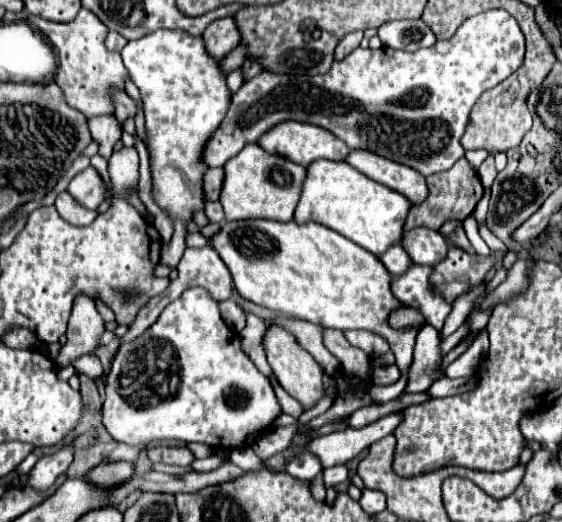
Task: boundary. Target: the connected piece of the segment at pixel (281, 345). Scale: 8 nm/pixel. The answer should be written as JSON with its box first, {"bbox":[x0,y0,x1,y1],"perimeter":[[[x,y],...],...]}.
{"bbox":[265,324,325,410],"perimeter":[[[271,324],[267,328],[267,334],[265,334],[265,352],[267,352],[267,362],[275,370],[275,376],[279,380],[279,384],[287,390],[287,394],[291,394],[295,400],[301,402],[303,410],[313,408],[325,396],[323,370],[319,368],[315,358],[295,342],[291,332],[283,330],[281,326]]]}

